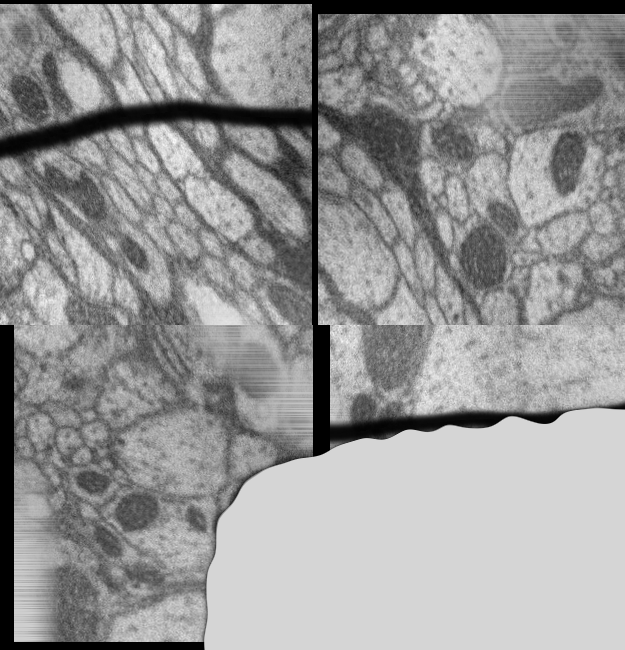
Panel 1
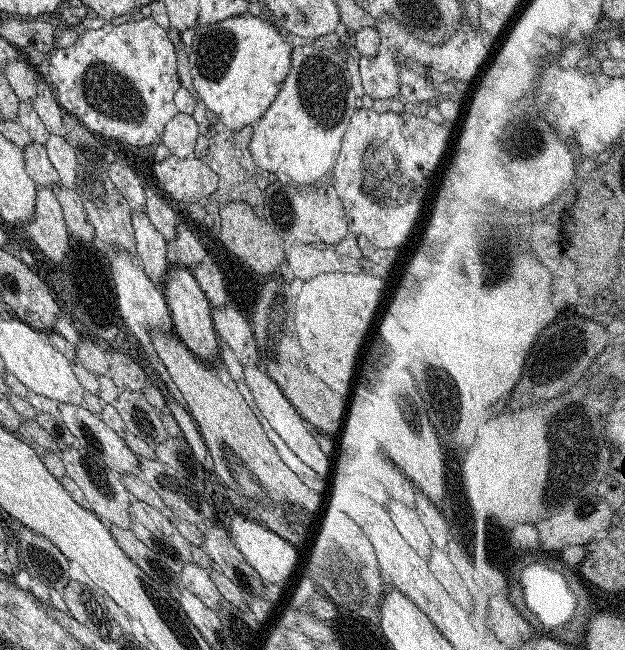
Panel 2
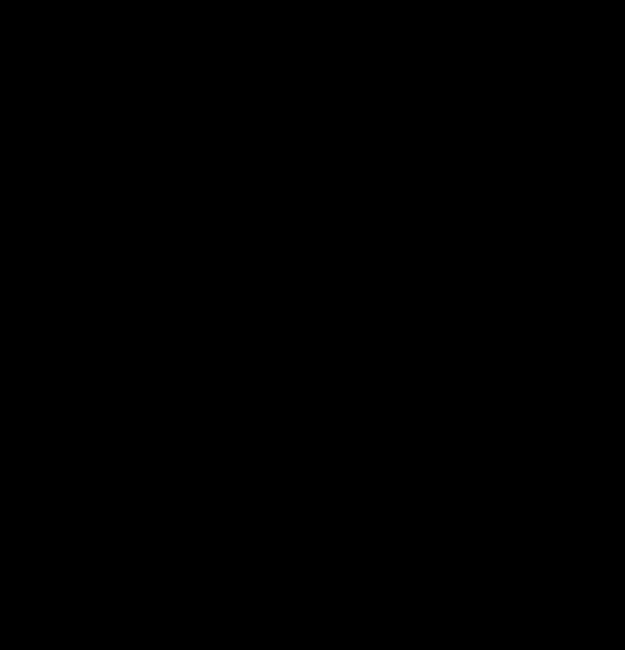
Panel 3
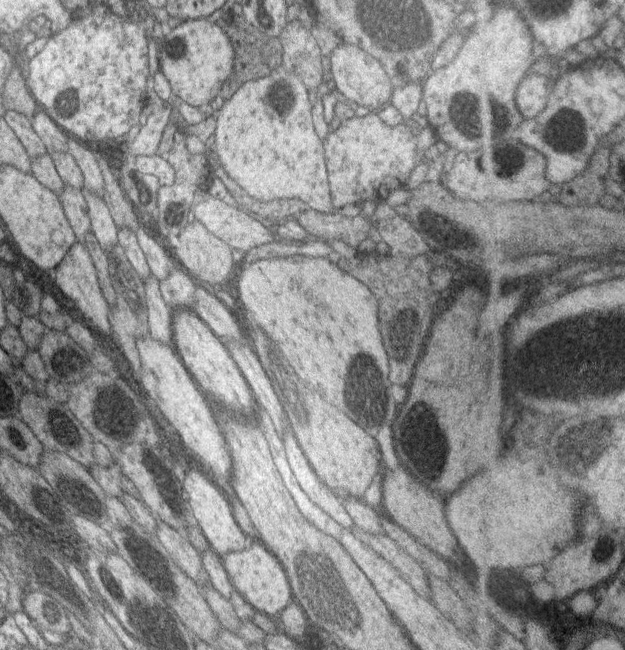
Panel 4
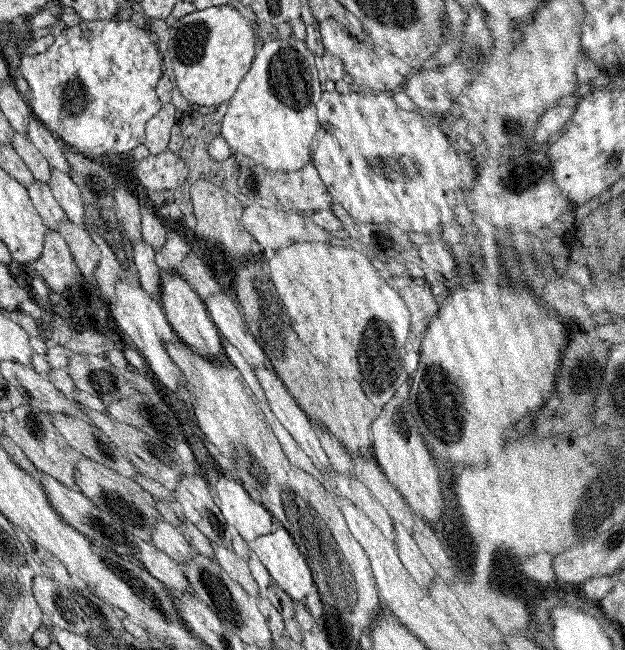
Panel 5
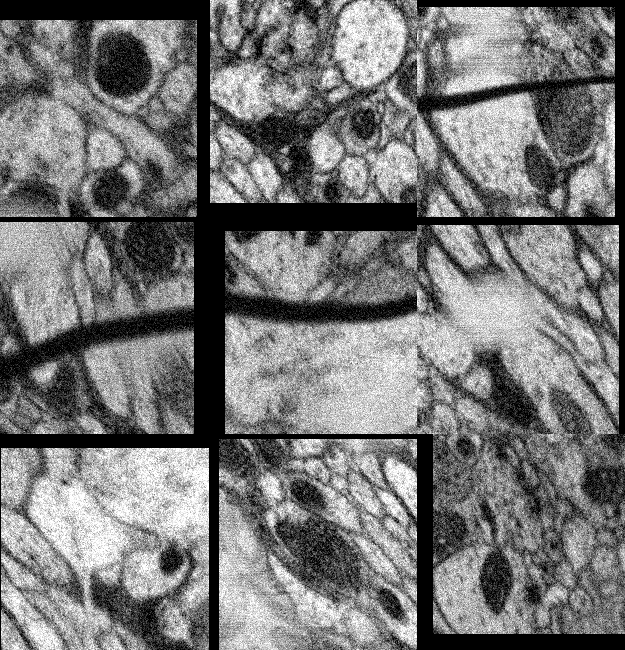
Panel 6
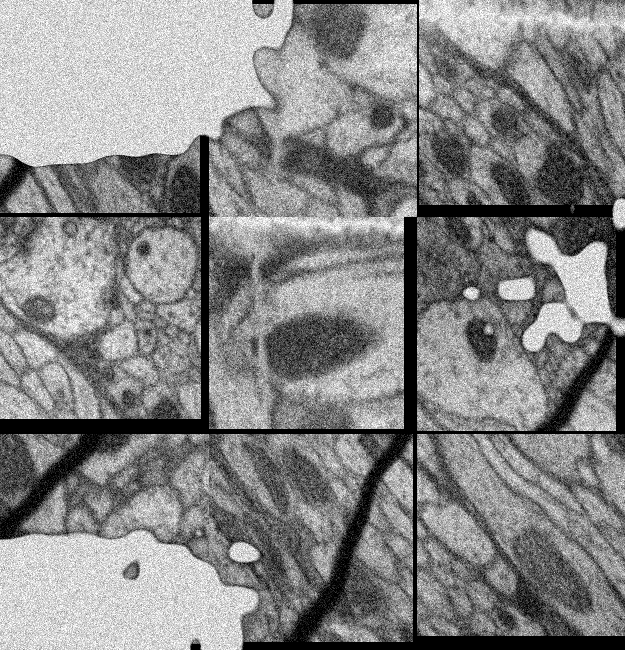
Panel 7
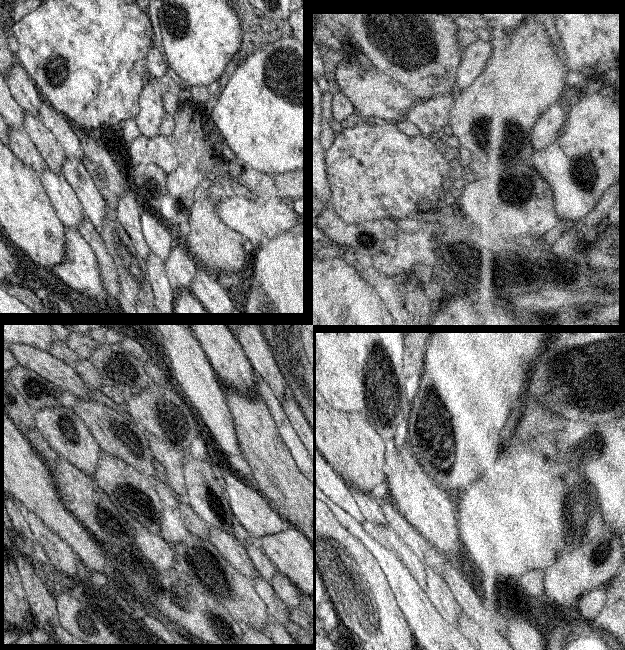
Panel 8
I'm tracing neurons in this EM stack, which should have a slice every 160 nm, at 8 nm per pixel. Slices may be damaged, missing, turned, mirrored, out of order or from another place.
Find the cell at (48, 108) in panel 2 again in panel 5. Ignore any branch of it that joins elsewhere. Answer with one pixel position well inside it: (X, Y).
(45, 143)

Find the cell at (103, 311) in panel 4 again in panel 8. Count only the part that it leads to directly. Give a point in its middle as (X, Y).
(81, 271)

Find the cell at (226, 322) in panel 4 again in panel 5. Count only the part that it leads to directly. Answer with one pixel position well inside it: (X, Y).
(193, 269)

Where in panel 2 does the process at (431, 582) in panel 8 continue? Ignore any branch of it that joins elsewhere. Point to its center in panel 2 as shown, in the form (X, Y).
(409, 525)

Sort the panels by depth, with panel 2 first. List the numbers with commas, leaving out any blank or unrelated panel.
2, 5, 8, 4, 7, 6, 1

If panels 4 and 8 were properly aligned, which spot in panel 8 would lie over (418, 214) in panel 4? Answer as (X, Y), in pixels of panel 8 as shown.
(422, 226)

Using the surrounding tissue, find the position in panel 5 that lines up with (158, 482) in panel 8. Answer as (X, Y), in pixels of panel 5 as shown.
(122, 471)

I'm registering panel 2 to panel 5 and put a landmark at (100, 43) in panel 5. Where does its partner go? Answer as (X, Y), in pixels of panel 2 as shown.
(115, 40)

